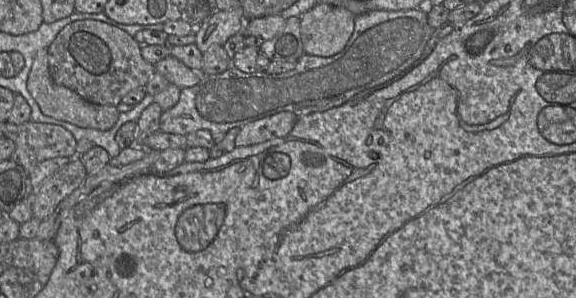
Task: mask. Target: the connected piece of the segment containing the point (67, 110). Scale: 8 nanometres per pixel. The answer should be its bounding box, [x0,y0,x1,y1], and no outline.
[27,49,120,130]

